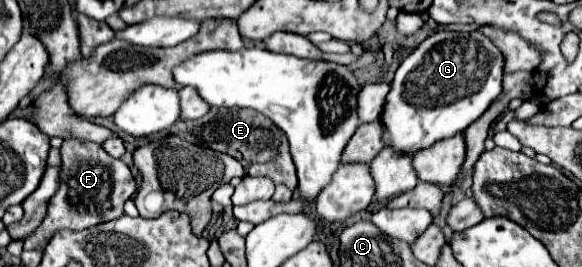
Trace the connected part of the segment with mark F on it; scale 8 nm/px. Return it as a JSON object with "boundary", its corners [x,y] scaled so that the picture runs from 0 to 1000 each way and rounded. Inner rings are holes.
{"boundary":[[[108,517],[105,539],[105,644],[101,644],[101,712],[81,764],[81,801],[70,846],[43,891],[46,936],[74,936],[84,899],[101,861],[146,861],[174,831],[208,816],[211,764],[229,742],[235,719],[235,682],[211,599],[187,584],[174,539],[149,524],[119,524]]]}

